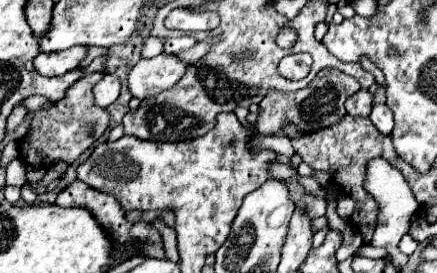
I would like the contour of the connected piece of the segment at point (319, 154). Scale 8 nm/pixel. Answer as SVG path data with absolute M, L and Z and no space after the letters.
M346 115L336 127L320 129L316 133L298 133L294 125L286 125L275 136L289 137L296 153L302 157L304 163L308 163L314 171L326 171L332 177L332 183L338 185L342 189L342 193L348 195L356 203L350 223L354 227L358 227L358 231L364 239L364 245L368 245L378 211L376 211L376 203L362 187L364 175L366 175L366 163L374 157L384 157L386 161L390 161L392 165L398 167L400 159L392 147L392 139L388 135L380 135L368 117L352 117L352 115Z

